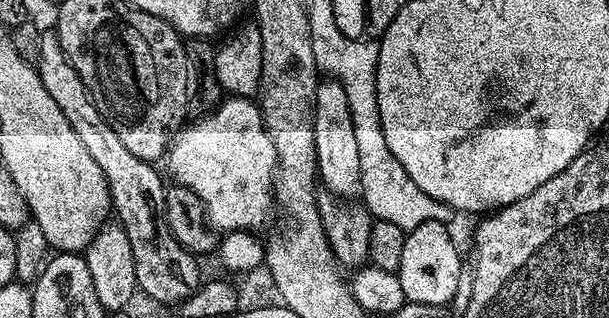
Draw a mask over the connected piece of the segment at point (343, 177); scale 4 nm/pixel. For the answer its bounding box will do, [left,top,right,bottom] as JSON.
[314,80,362,200]

